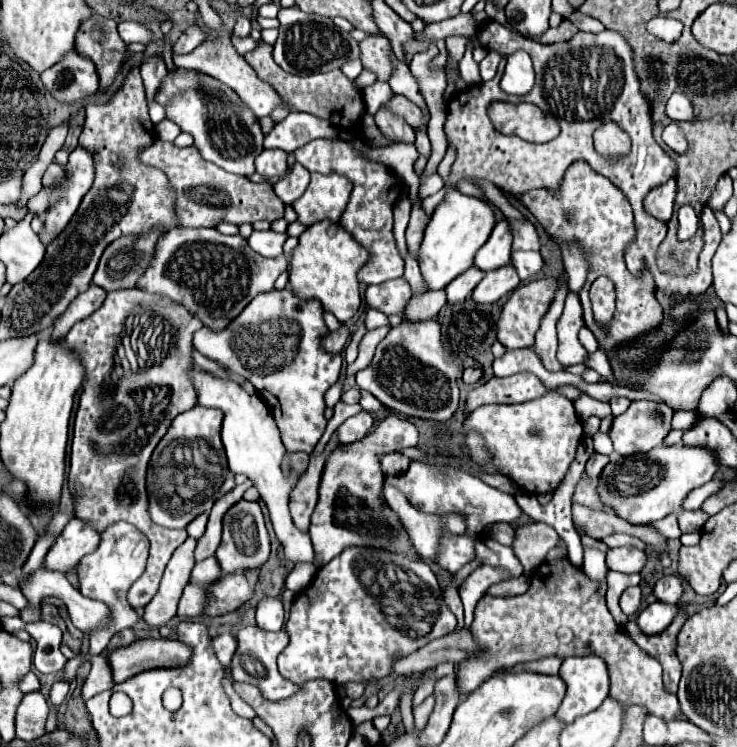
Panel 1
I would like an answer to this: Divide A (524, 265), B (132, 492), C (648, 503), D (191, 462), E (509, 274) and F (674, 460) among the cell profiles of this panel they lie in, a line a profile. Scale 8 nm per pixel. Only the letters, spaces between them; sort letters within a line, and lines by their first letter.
A
B
C F
D
E

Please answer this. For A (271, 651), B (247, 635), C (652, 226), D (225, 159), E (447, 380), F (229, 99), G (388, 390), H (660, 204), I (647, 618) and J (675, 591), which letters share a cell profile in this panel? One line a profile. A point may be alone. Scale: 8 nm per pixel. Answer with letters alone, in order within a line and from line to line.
A B
C
D F
E G
H
I
J

